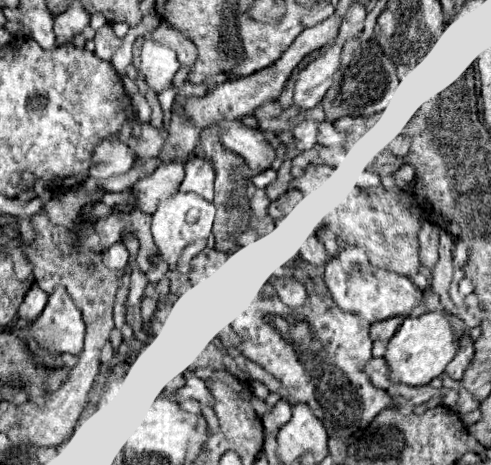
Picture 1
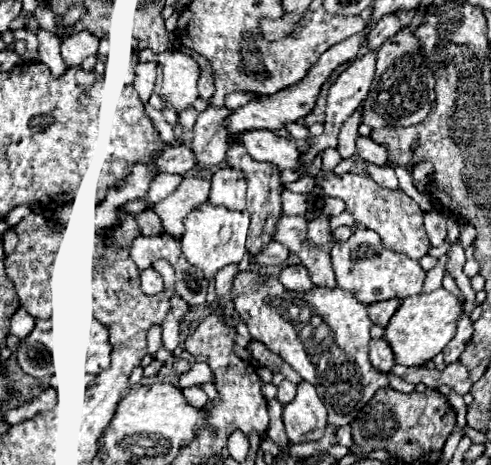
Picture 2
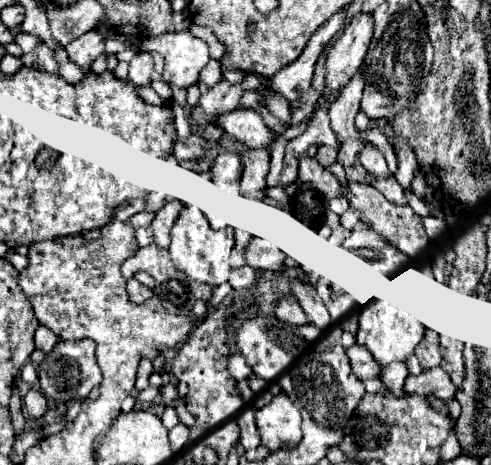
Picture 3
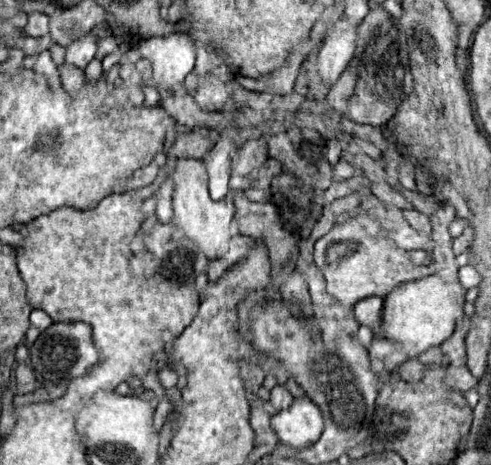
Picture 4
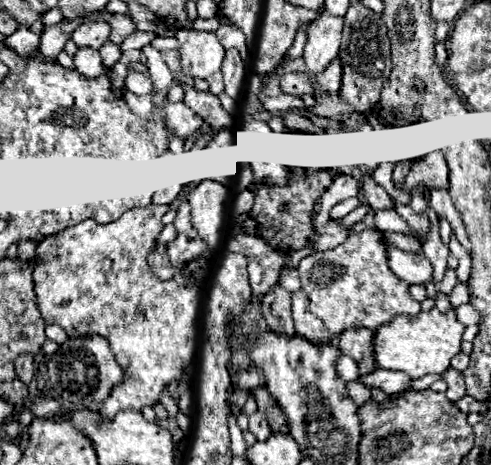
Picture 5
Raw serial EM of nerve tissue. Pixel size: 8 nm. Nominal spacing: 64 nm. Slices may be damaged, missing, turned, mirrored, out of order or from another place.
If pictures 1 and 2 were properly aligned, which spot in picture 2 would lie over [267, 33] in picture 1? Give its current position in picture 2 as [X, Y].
[290, 53]

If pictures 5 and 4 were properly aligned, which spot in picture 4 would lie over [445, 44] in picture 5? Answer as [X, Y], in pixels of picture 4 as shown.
[465, 58]

